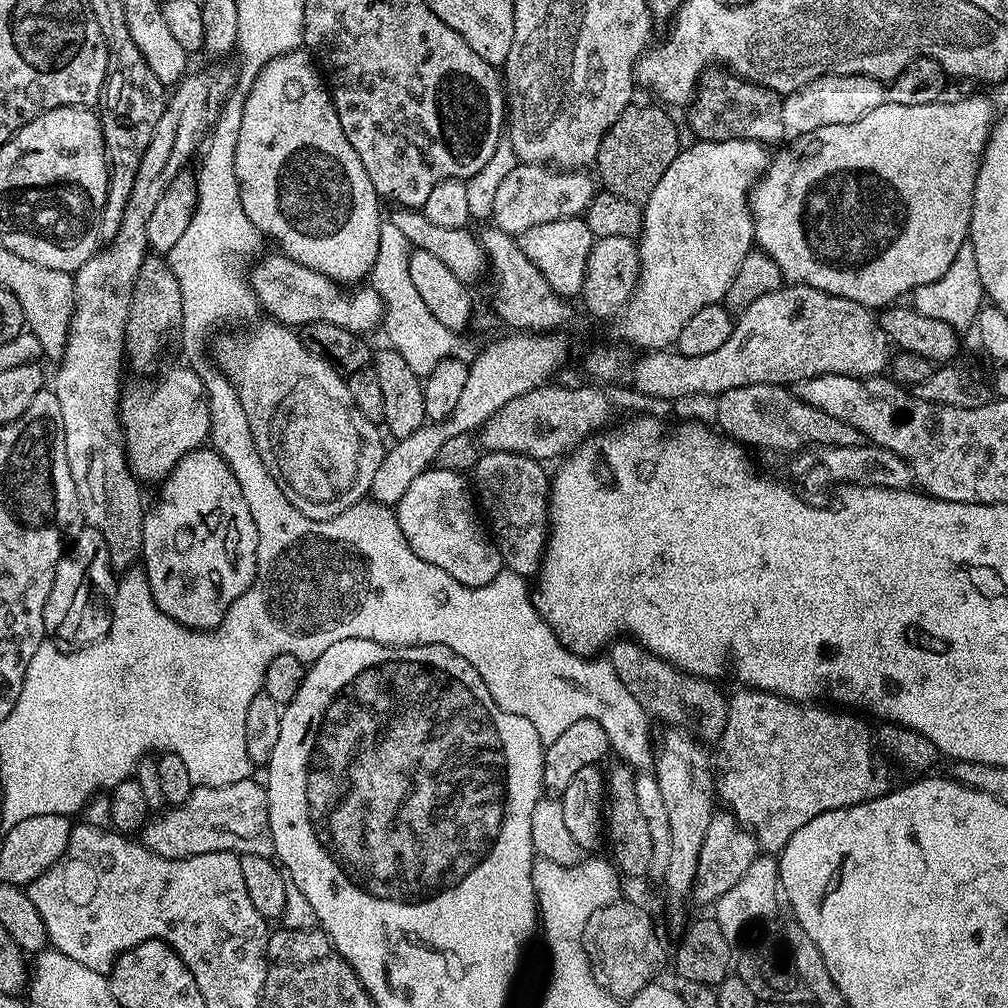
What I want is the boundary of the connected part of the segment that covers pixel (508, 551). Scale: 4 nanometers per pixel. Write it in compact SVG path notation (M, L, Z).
M485 451L474 469L474 477L476 476L474 492L478 497L479 507L486 517L490 535L500 556L504 559L504 568L525 578L535 577L539 573L540 563L544 560L544 547L548 544L550 476L549 473L544 473L544 468L545 465L541 461L532 460L529 456L517 452Z

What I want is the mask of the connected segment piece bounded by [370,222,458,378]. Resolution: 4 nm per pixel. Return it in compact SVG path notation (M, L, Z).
M381 223L378 258L374 258L370 286L384 303L382 332L388 335L387 343L390 348L402 355L411 370L414 370L414 374L427 378L434 366L438 366L438 362L442 362L447 356L457 355L458 336L446 326L442 326L442 322L438 322L434 314L430 314L426 302L422 302L418 290L414 287L414 281L410 278L410 258L413 251L412 245L406 242L406 238L392 223Z

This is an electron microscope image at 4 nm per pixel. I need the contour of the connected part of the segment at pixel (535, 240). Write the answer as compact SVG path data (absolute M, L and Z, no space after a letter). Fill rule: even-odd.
M579 216L562 218L558 222L542 222L542 226L530 226L530 230L520 233L518 237L522 254L542 270L542 278L562 298L579 297L584 290L586 266L594 237L590 226Z

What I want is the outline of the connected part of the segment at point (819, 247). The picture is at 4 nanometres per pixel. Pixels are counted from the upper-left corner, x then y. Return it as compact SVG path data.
M987 95L964 96L961 100L944 98L933 104L916 106L886 102L878 106L878 110L870 110L866 118L858 118L858 122L846 122L842 126L818 126L818 130L810 130L810 134L795 137L788 142L792 144L785 143L785 148L777 156L775 153L771 157L764 175L756 181L750 193L752 225L756 231L755 243L759 251L765 252L770 258L774 258L774 262L778 262L778 270L788 284L805 284L826 294L850 298L850 302L858 302L873 310L895 305L899 296L907 297L918 286L926 286L942 278L942 274L950 270L958 250L962 250L962 246L969 239L972 230L974 186L997 116L997 109Z

